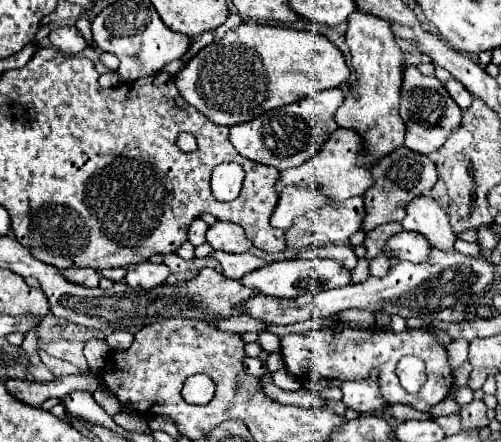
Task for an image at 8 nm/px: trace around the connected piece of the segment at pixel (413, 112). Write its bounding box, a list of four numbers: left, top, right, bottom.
[400,65,462,155]

